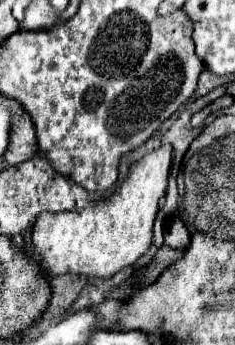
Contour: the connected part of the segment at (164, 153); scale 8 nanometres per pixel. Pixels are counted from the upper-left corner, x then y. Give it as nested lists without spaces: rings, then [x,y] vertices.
[[[160,147],[142,157],[132,169],[128,179],[122,183],[122,187],[114,193],[114,197],[108,197],[106,201],[94,203],[82,211],[60,211],[60,213],[42,213],[36,217],[36,223],[32,227],[32,245],[34,251],[40,257],[40,263],[46,265],[50,273],[64,275],[74,273],[82,277],[112,277],[120,269],[132,265],[138,257],[142,257],[152,241],[152,225],[154,217],[160,207],[160,199],[166,193],[166,181],[168,181],[168,169],[172,161],[170,147]]]

